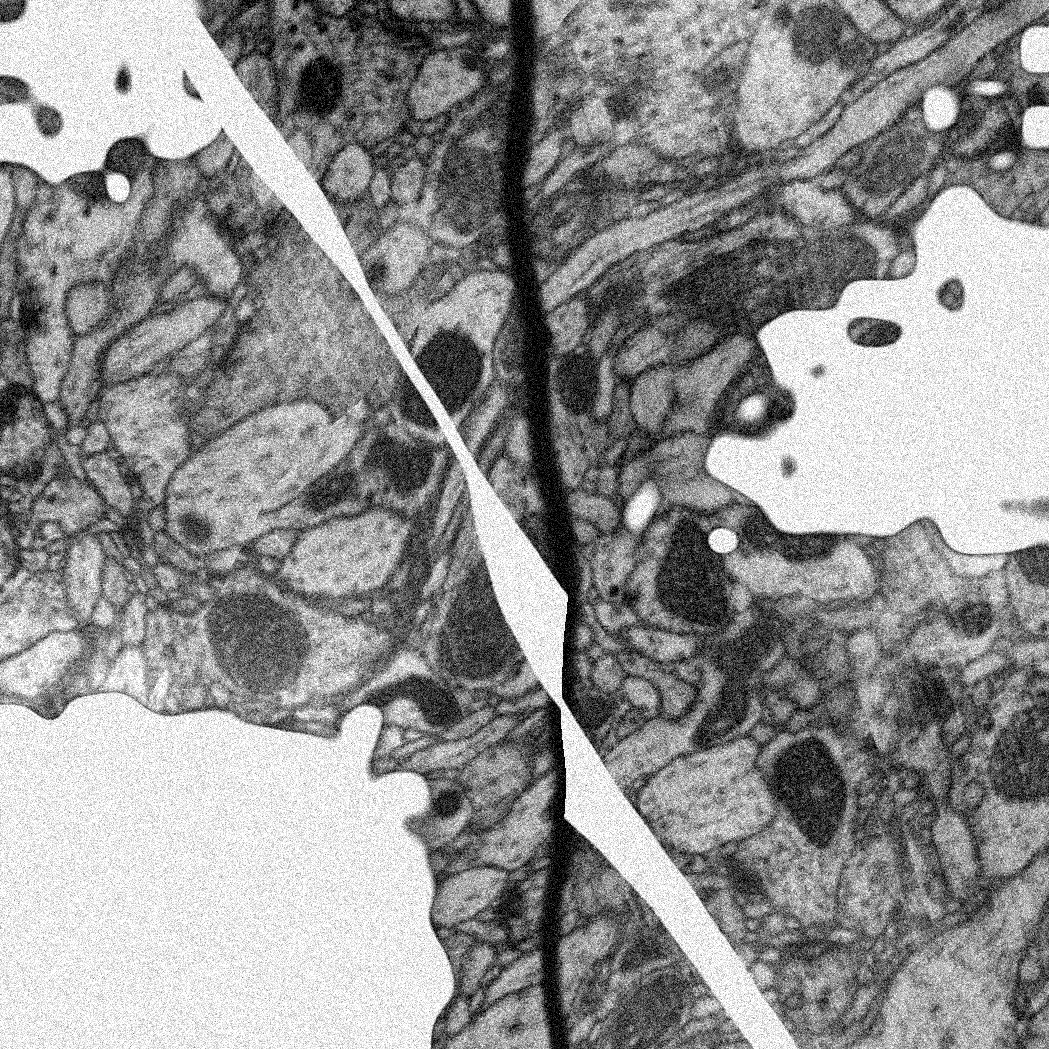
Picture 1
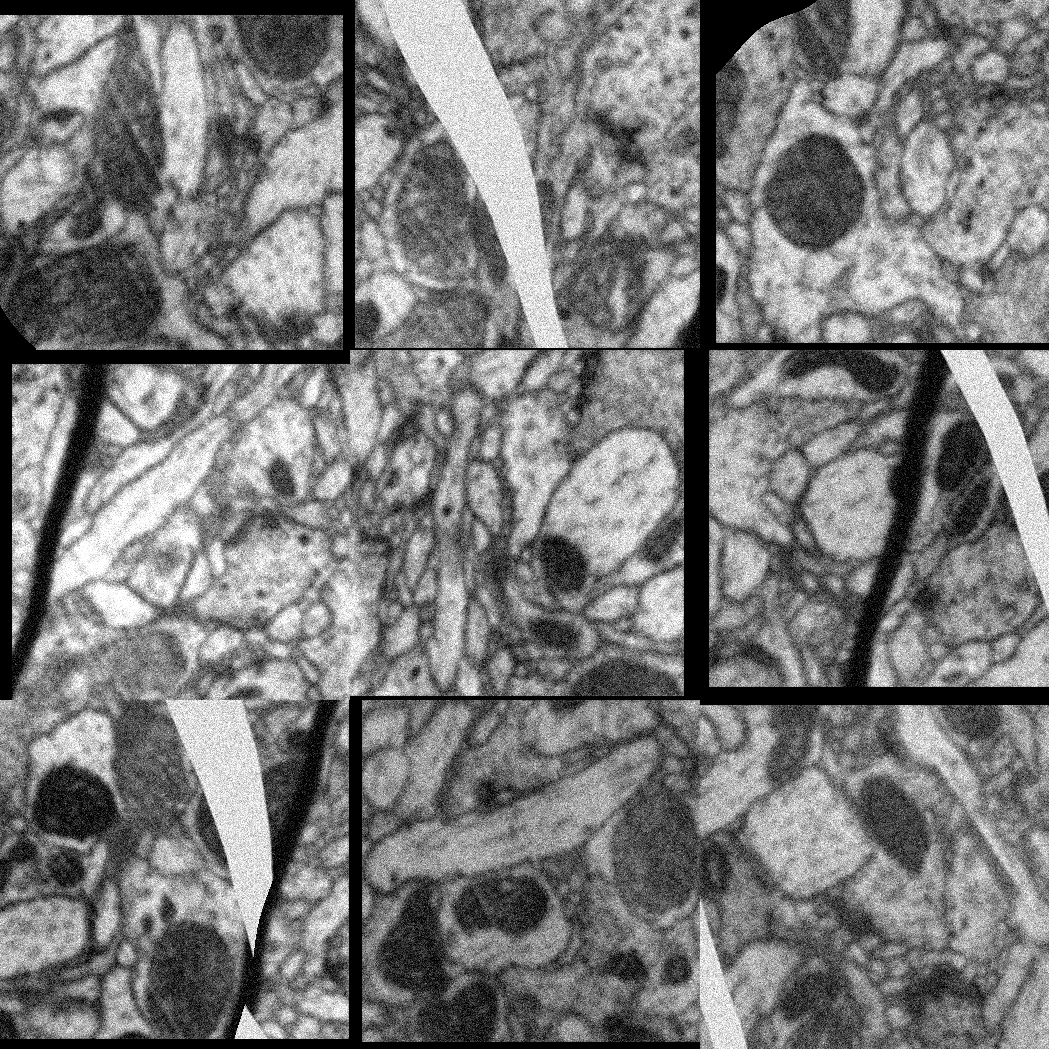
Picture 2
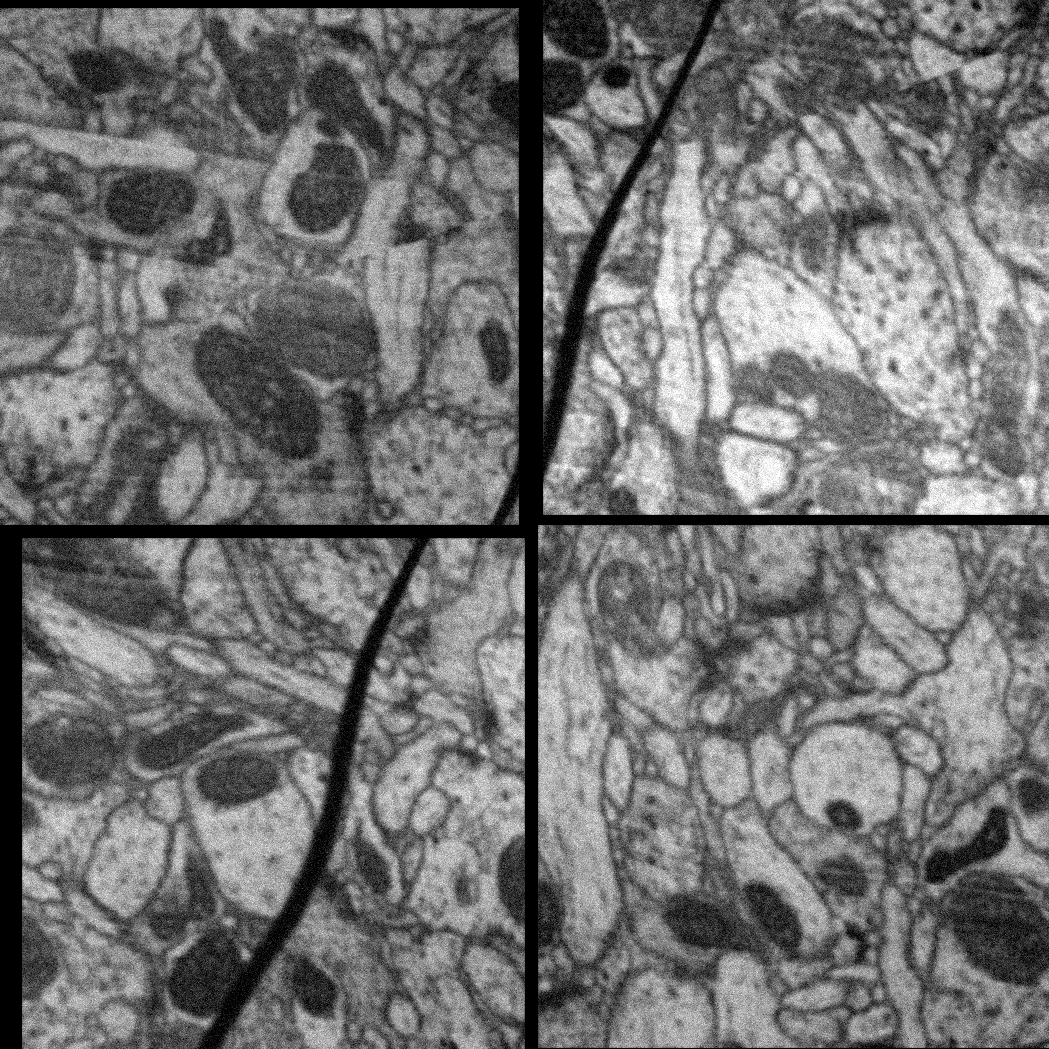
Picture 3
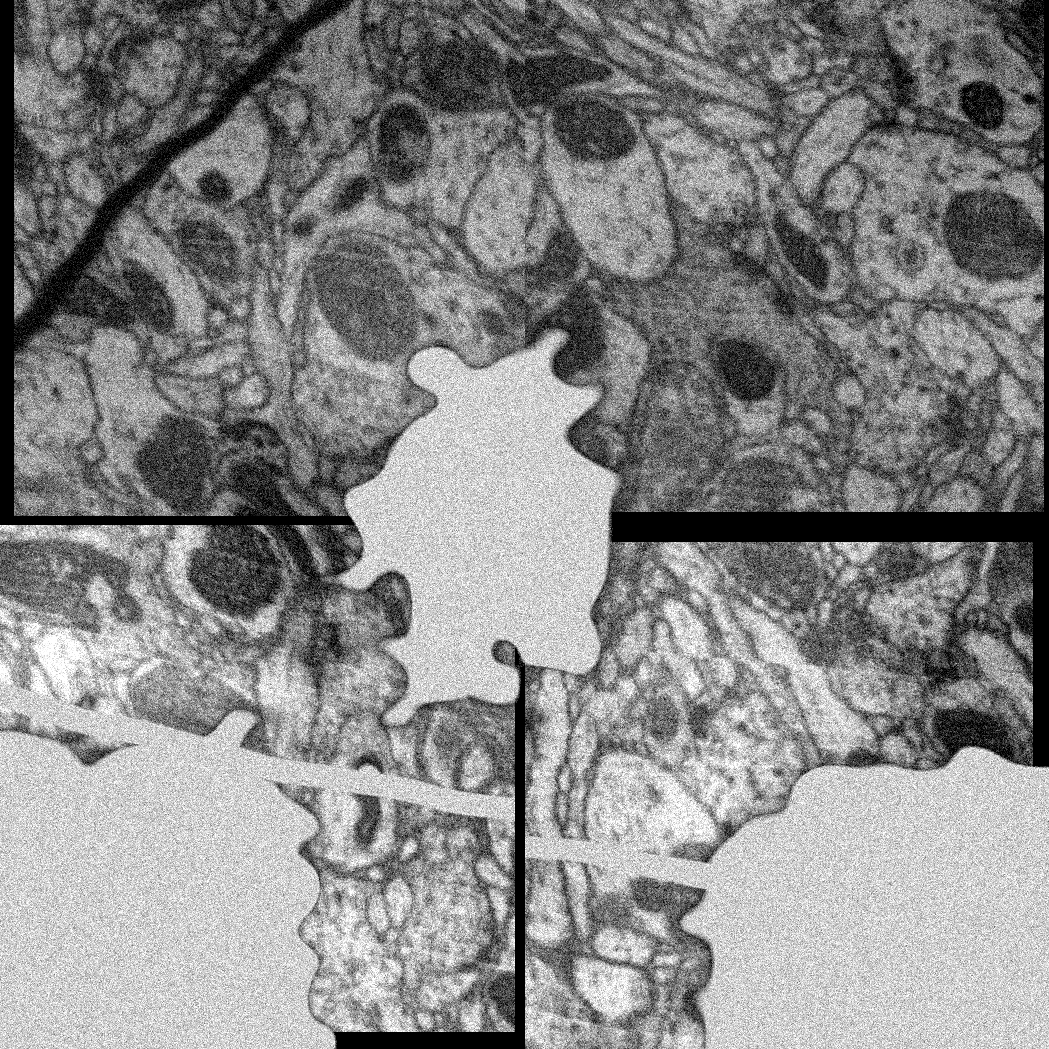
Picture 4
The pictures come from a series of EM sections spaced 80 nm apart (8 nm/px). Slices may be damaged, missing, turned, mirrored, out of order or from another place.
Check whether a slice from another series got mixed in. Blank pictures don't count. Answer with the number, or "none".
none

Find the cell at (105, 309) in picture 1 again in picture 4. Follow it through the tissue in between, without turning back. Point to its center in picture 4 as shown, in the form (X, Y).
(844, 185)

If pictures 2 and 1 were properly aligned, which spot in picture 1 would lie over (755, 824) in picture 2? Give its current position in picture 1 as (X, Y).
(672, 779)

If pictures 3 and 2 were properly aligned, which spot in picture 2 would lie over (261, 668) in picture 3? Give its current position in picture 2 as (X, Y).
(449, 623)

